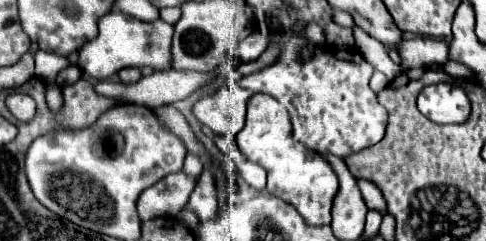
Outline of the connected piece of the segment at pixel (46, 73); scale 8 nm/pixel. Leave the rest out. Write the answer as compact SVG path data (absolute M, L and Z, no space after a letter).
M38 51L36 53L36 75L46 83L54 83L56 75L70 67L70 59L56 55L54 51Z

